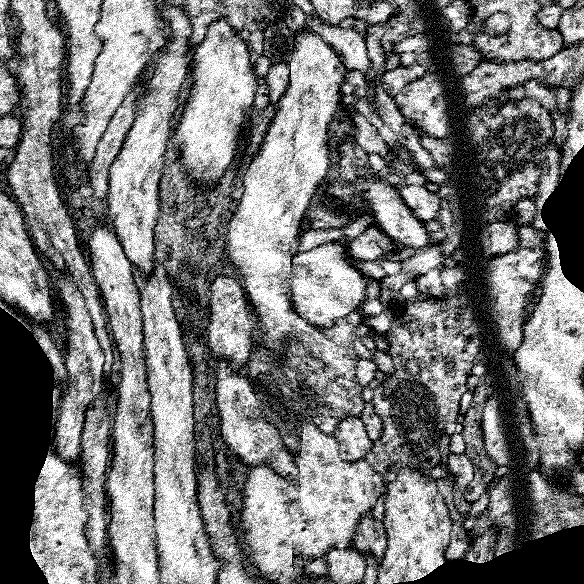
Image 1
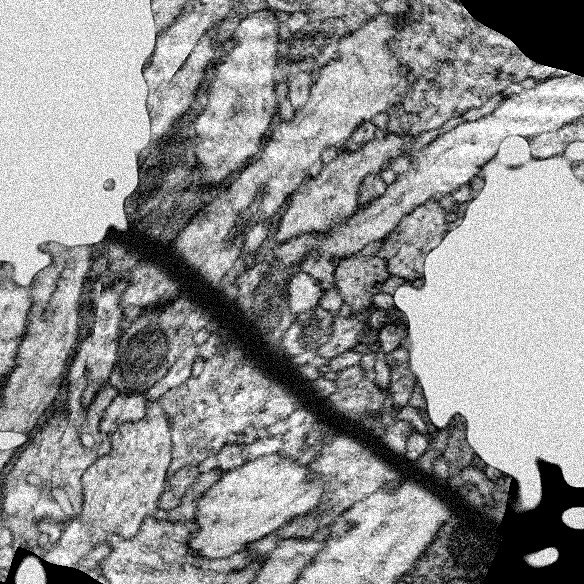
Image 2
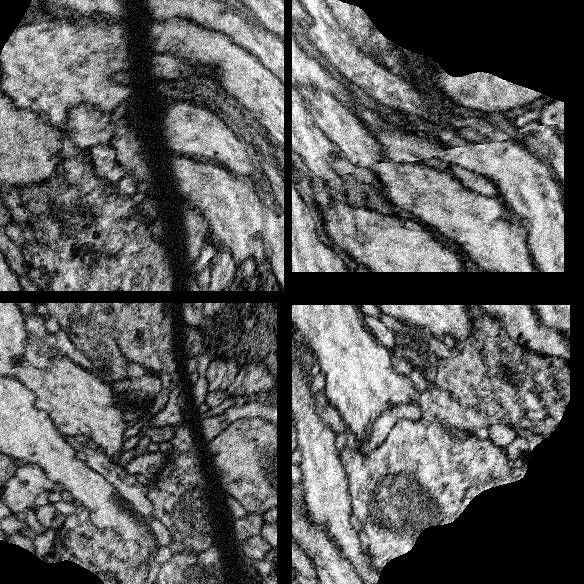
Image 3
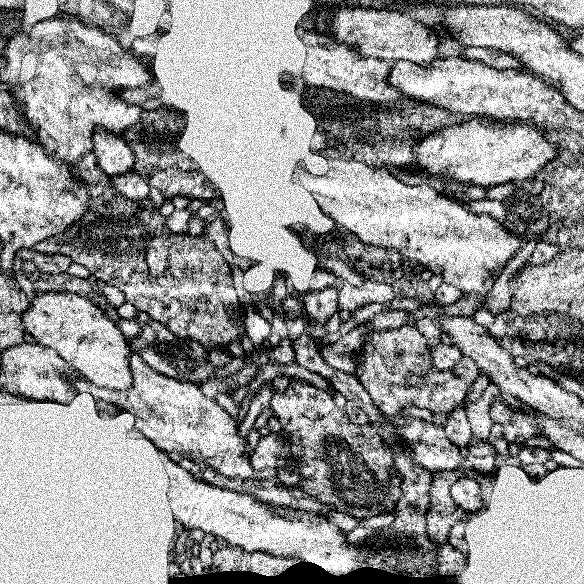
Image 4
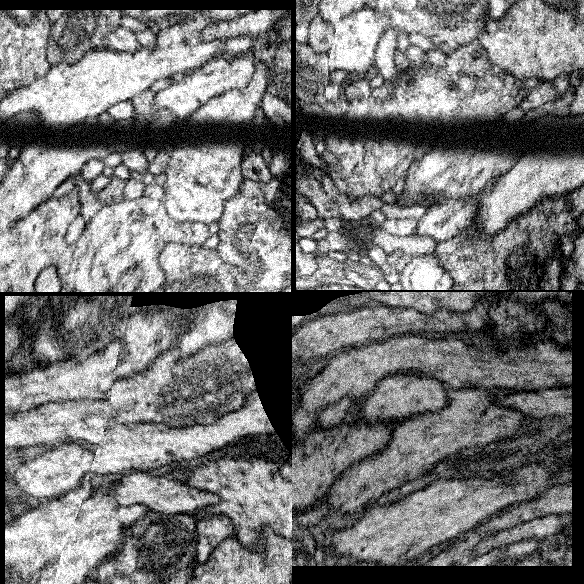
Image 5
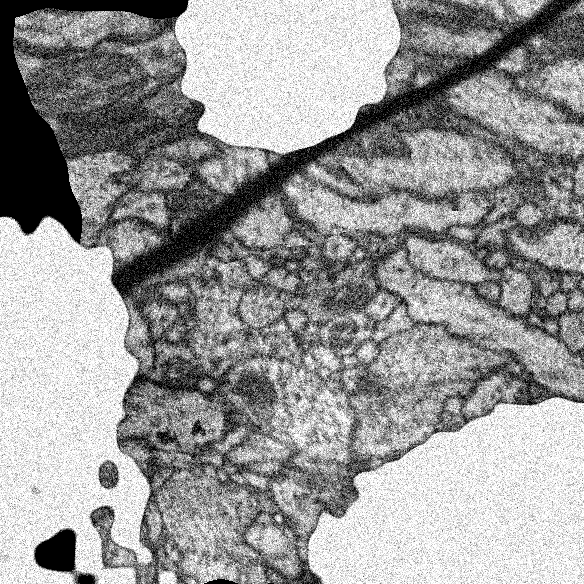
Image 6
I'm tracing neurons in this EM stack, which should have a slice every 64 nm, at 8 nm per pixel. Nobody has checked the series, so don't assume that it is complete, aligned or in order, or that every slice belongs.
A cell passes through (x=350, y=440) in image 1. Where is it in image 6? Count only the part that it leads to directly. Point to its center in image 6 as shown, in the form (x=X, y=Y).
(x=152, y=208)

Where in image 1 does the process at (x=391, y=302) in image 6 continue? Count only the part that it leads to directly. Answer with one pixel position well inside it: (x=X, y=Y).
(x=424, y=201)

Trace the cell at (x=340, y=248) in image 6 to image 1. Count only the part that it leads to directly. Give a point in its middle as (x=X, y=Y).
(x=371, y=246)

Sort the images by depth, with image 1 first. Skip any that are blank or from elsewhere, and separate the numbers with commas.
1, 4, 3, 2, 5, 6

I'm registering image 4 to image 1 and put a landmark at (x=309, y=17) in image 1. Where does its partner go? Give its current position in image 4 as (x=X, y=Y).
(x=516, y=251)

